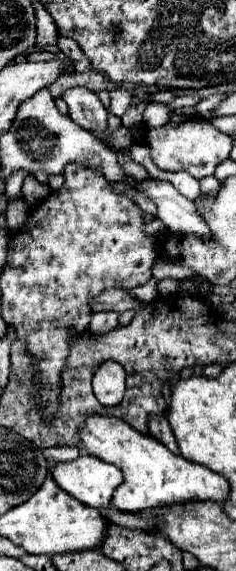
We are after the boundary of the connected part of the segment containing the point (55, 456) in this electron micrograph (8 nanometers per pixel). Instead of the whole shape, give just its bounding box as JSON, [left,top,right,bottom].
[44,446,80,462]

